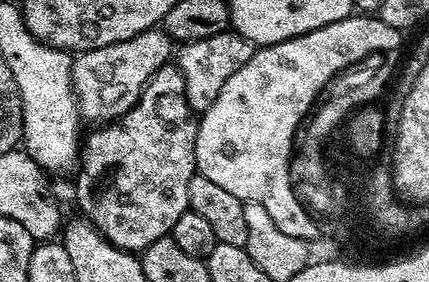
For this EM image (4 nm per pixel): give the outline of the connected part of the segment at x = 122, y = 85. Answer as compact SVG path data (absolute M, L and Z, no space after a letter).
M162 28L142 31L123 43L79 53L74 58L72 78L81 117L94 122L90 124L105 124L122 118L140 100L154 73L171 58L172 39Z

